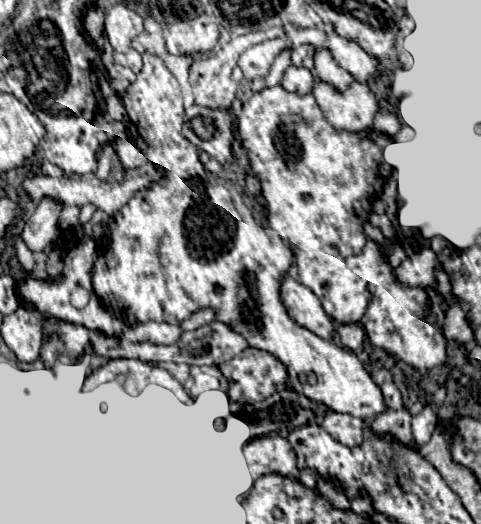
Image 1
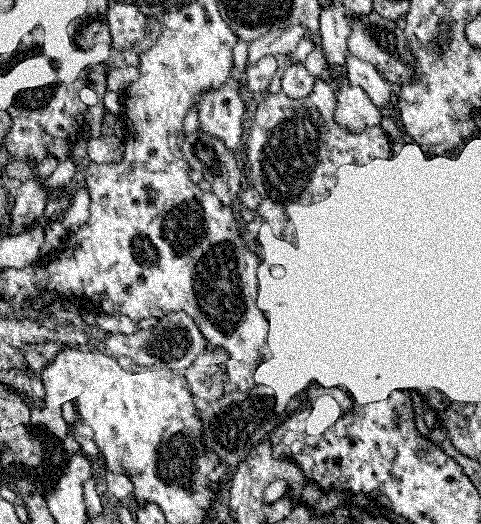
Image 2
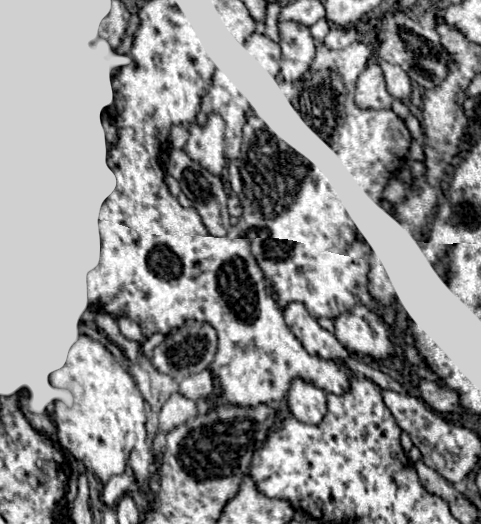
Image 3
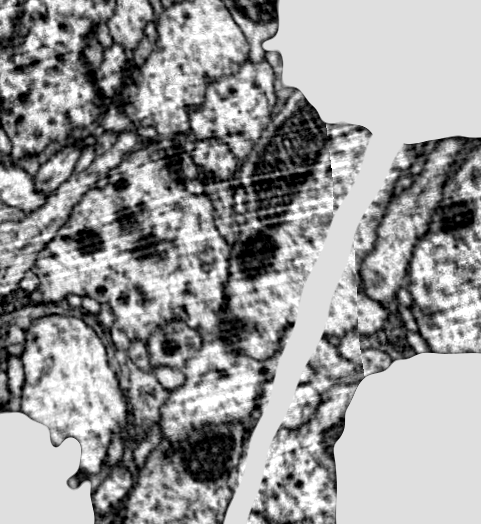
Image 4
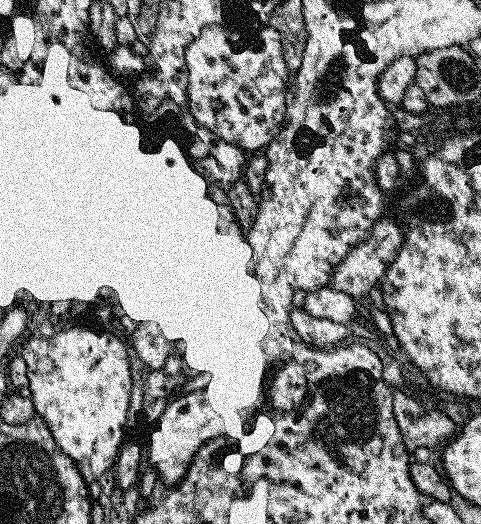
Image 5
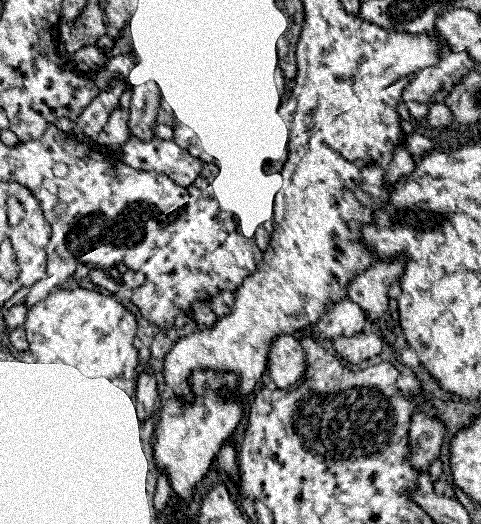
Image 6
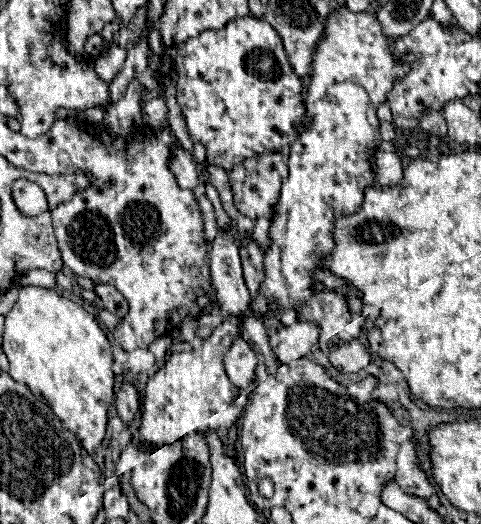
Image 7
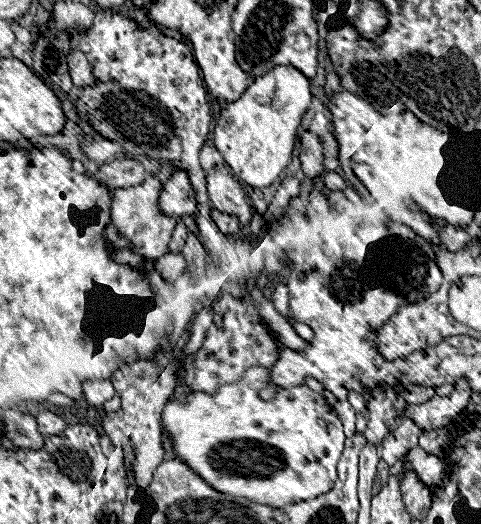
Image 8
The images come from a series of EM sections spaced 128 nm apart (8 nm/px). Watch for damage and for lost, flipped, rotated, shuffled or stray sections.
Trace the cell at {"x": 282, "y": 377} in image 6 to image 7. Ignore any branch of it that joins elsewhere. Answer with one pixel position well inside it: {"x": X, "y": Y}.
{"x": 240, "y": 361}

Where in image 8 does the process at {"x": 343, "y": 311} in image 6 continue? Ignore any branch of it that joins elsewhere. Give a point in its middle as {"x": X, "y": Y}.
{"x": 177, "y": 198}

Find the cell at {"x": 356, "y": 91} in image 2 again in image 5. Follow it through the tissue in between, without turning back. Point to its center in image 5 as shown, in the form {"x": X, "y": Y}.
{"x": 392, "y": 84}

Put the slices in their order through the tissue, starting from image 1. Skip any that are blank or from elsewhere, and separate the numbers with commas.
1, 2, 3, 4, 5, 6, 7, 8

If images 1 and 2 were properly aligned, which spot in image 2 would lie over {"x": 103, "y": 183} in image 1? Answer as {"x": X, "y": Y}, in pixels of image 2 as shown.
{"x": 74, "y": 185}

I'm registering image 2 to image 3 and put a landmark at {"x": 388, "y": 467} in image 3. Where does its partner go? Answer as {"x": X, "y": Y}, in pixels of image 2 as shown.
{"x": 405, "y": 452}

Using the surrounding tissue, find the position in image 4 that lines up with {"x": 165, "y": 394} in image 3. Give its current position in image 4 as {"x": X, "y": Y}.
{"x": 150, "y": 392}

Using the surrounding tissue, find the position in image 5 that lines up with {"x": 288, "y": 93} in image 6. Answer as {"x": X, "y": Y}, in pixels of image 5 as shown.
{"x": 297, "y": 84}

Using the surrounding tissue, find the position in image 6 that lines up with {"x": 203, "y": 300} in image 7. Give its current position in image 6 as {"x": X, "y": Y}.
{"x": 227, "y": 276}

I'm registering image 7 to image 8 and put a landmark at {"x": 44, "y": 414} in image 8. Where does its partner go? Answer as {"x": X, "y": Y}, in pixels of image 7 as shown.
{"x": 446, "y": 143}

